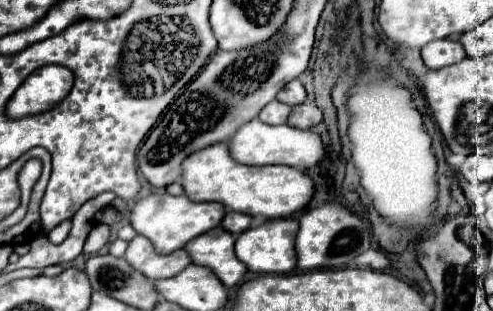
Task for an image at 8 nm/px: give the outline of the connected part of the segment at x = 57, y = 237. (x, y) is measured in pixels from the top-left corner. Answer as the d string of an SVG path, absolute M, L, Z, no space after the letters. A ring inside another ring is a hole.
M65 220L65 222L61 222L57 228L53 228L51 232L47 232L45 238L47 238L51 244L61 244L61 242L67 238L69 230L71 230L71 220Z

